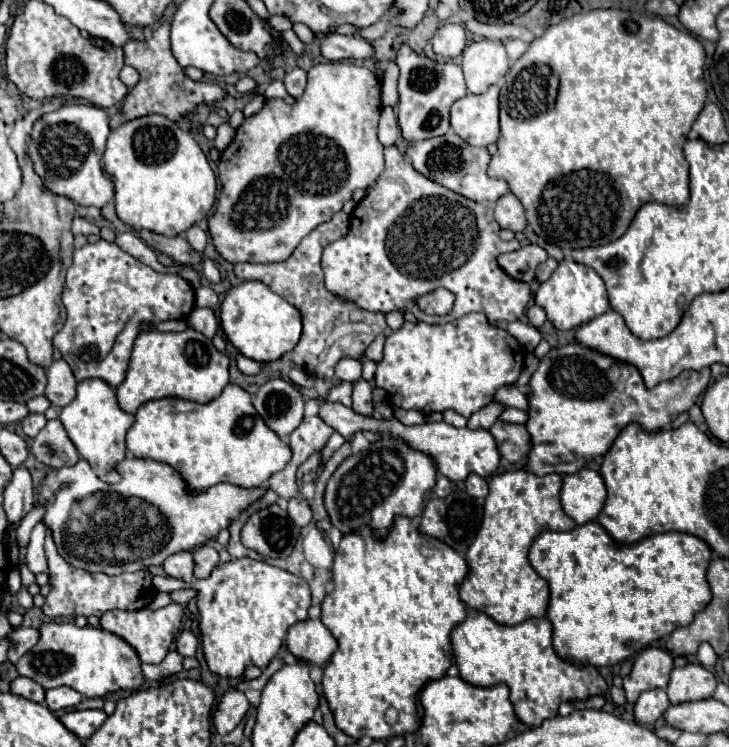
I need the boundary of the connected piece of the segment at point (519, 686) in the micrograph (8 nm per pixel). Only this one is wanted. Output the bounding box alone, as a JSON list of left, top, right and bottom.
[450,610,608,728]

